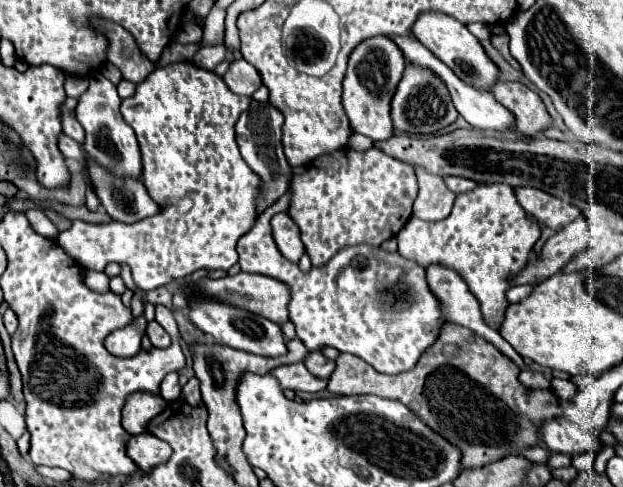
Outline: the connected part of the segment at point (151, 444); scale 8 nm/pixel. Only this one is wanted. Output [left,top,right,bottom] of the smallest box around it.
[129,431,173,471]

